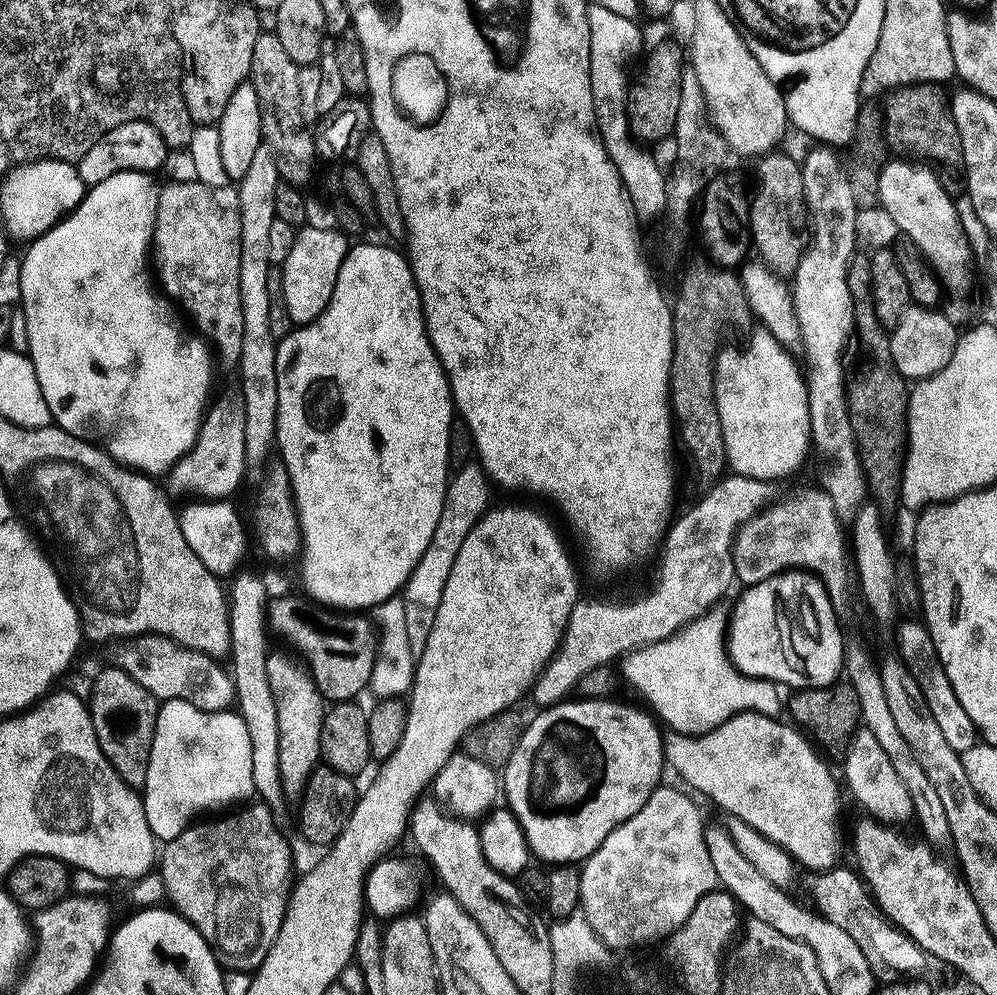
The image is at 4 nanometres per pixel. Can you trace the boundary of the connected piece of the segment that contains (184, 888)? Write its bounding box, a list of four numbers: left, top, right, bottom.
[158,802,292,974]

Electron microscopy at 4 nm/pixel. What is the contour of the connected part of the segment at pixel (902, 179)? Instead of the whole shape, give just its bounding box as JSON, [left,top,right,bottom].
[879,160,974,289]

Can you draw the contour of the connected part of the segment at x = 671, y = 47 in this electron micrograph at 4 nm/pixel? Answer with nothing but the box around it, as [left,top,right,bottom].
[628,44,686,146]

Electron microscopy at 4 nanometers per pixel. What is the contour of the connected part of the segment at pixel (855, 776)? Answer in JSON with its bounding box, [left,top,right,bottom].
[842,730,916,826]

